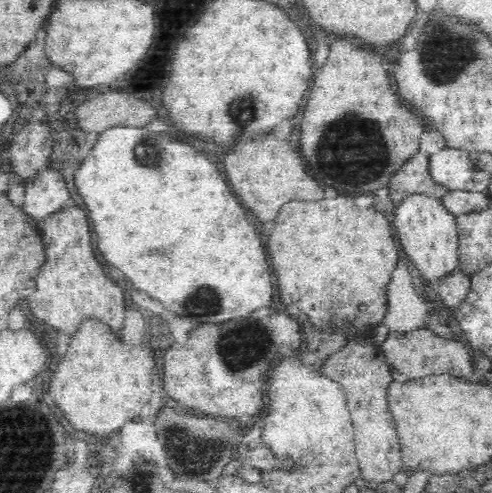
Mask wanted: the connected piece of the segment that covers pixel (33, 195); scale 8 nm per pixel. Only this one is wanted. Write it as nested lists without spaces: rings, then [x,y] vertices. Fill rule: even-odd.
[[[47,163],[38,174],[26,179],[23,210],[38,221],[64,209],[70,198],[61,170],[50,168],[49,165]]]

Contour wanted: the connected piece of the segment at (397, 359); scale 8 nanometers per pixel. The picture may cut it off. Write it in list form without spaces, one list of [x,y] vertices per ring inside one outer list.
[[[420,327],[410,332],[390,330],[388,338],[381,345],[389,364],[408,378],[422,378],[434,374],[454,374],[469,380],[476,376],[475,363],[469,346],[455,337],[448,340],[436,335],[434,328]]]

